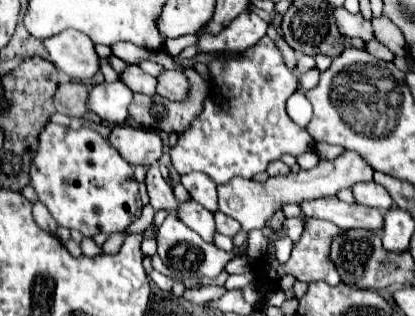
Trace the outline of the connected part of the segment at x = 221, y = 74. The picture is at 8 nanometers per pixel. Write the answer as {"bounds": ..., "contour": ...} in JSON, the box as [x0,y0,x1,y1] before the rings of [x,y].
{"bounds":[171,36,315,184],"contour":[[[269,36],[235,58],[211,60],[207,68],[211,96],[205,98],[203,112],[189,124],[171,150],[173,168],[179,174],[201,172],[215,184],[227,184],[233,176],[253,178],[265,172],[267,164],[281,158],[283,152],[293,156],[307,150],[315,152],[309,132],[299,128],[285,112],[287,96],[299,86],[297,74],[287,68],[281,50]]]}

